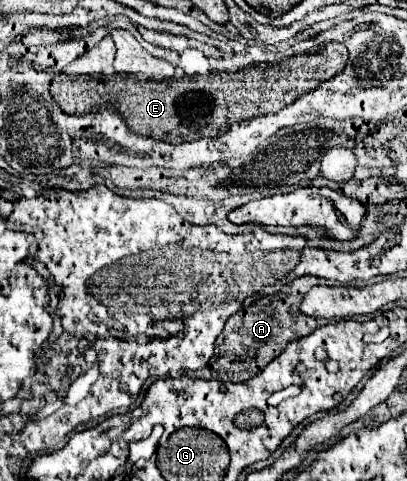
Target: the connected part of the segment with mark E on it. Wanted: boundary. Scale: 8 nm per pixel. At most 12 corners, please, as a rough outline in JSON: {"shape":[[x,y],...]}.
{"shape":[[346,46],[180,80],[60,72],[68,114],[112,102],[180,144],[278,112],[340,74]]}

